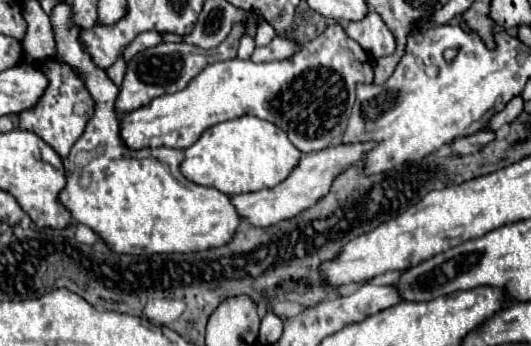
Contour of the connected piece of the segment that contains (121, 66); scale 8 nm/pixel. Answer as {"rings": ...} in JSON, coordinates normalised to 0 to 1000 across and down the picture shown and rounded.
{"rings":[[[224,165],[224,171],[217,176],[217,188],[202,199],[202,217],[205,217],[220,246],[228,246],[228,234],[232,234],[232,223],[235,223],[235,176]]]}

